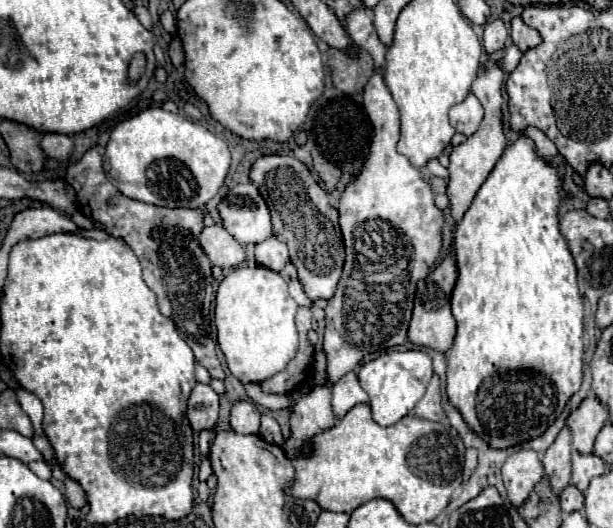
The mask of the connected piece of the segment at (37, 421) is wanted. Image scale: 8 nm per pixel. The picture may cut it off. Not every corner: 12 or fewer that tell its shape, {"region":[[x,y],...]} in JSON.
{"region":[[17,389],[21,409],[35,431],[43,433],[43,405],[33,393]]}

